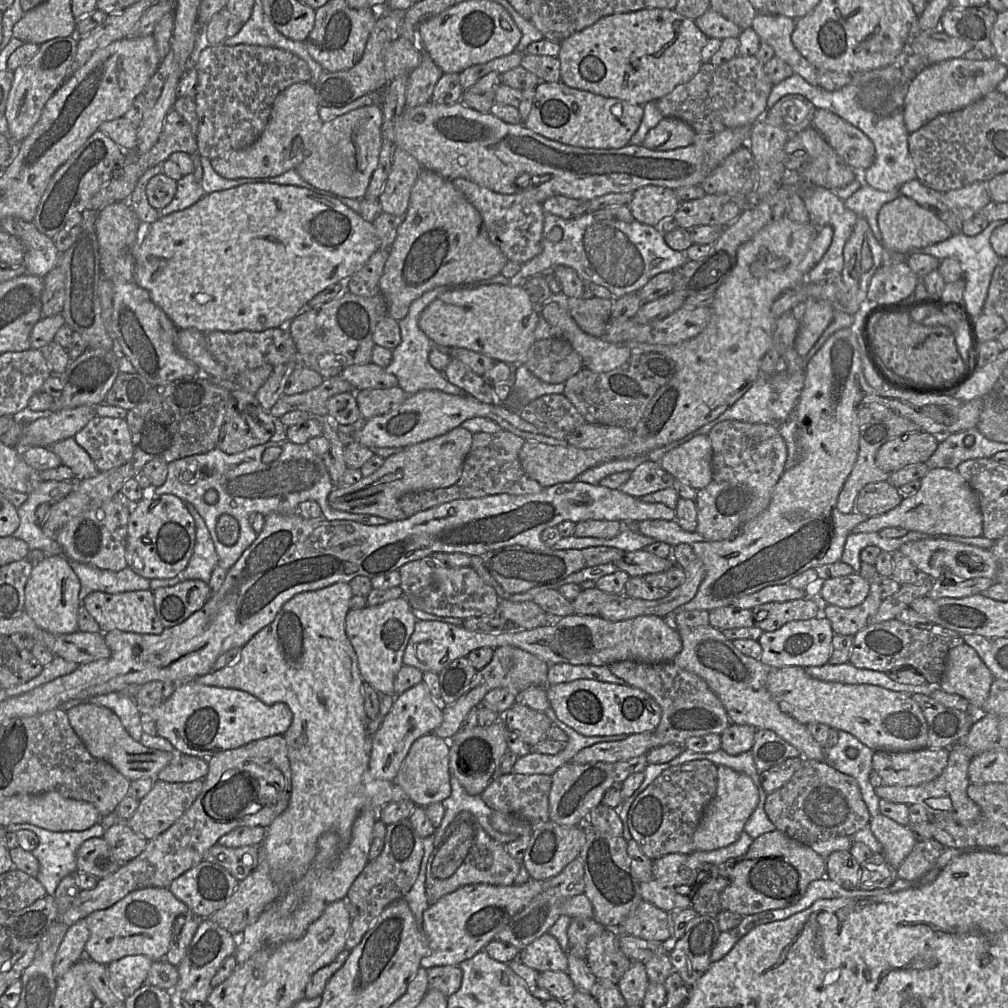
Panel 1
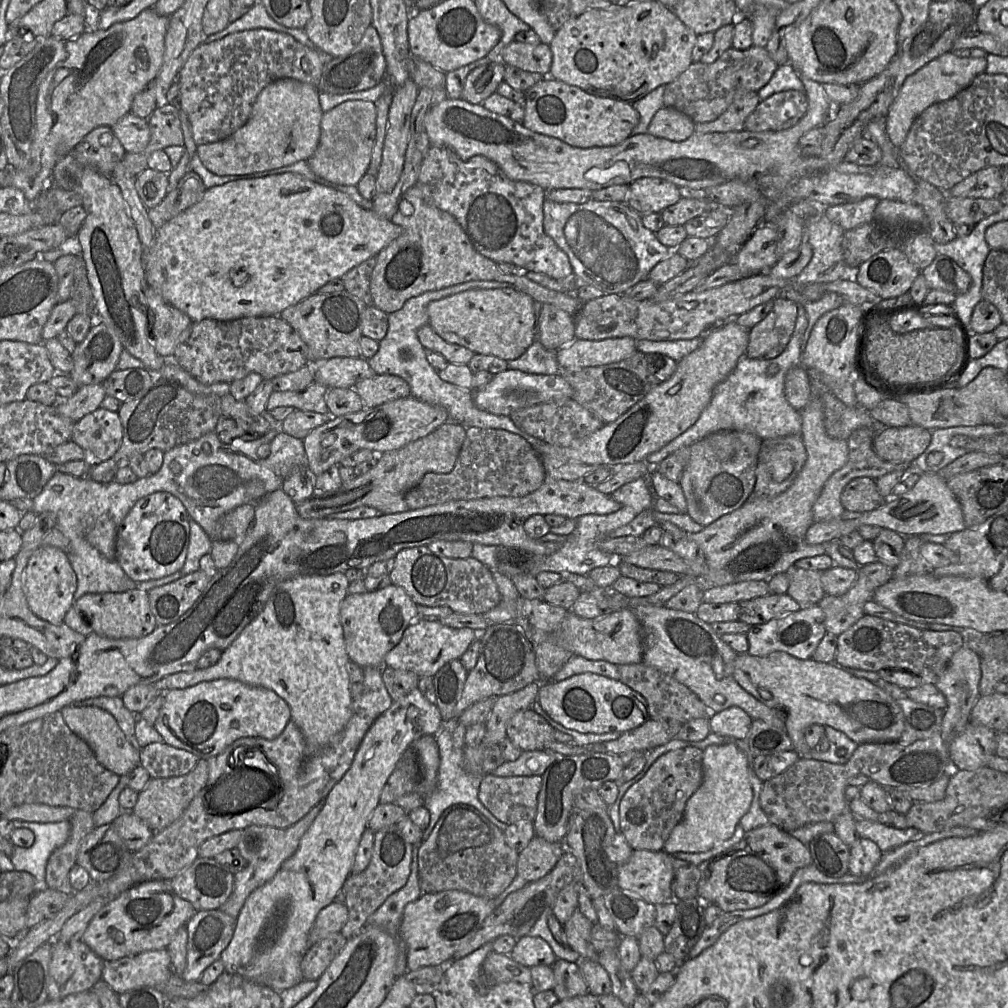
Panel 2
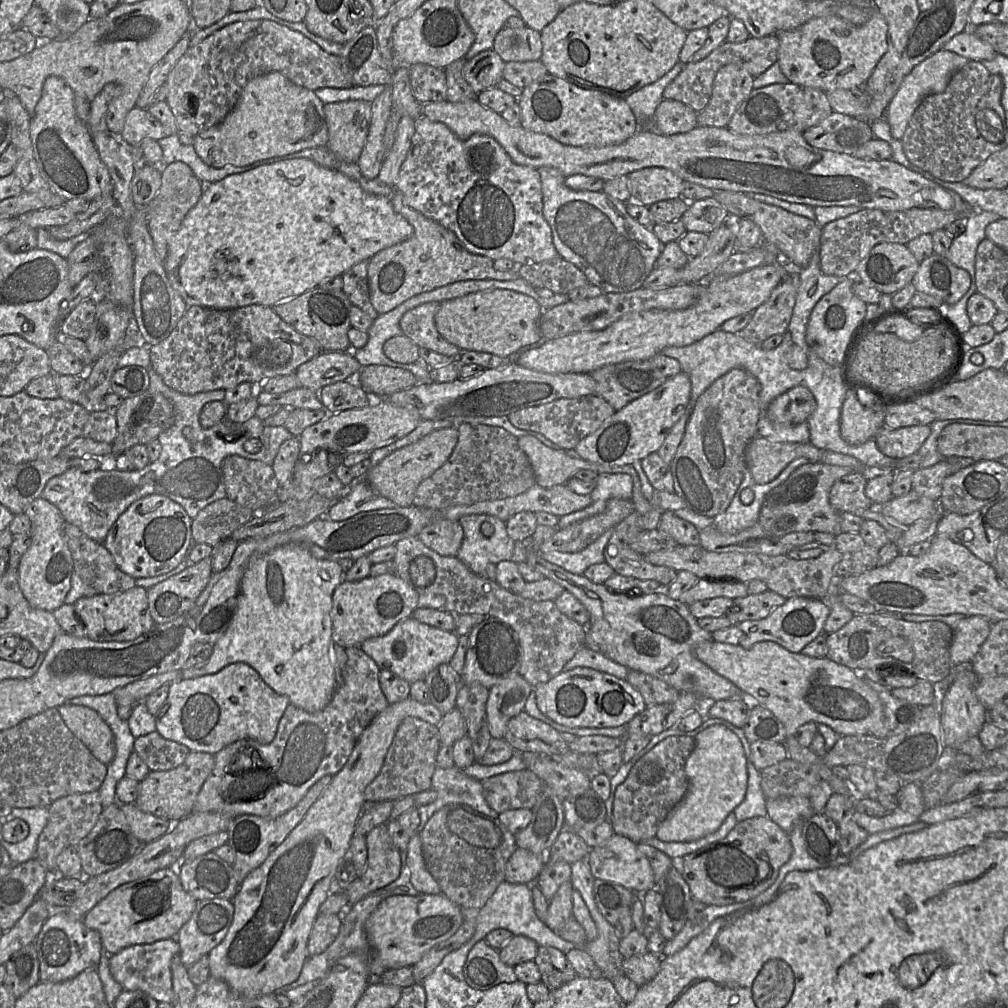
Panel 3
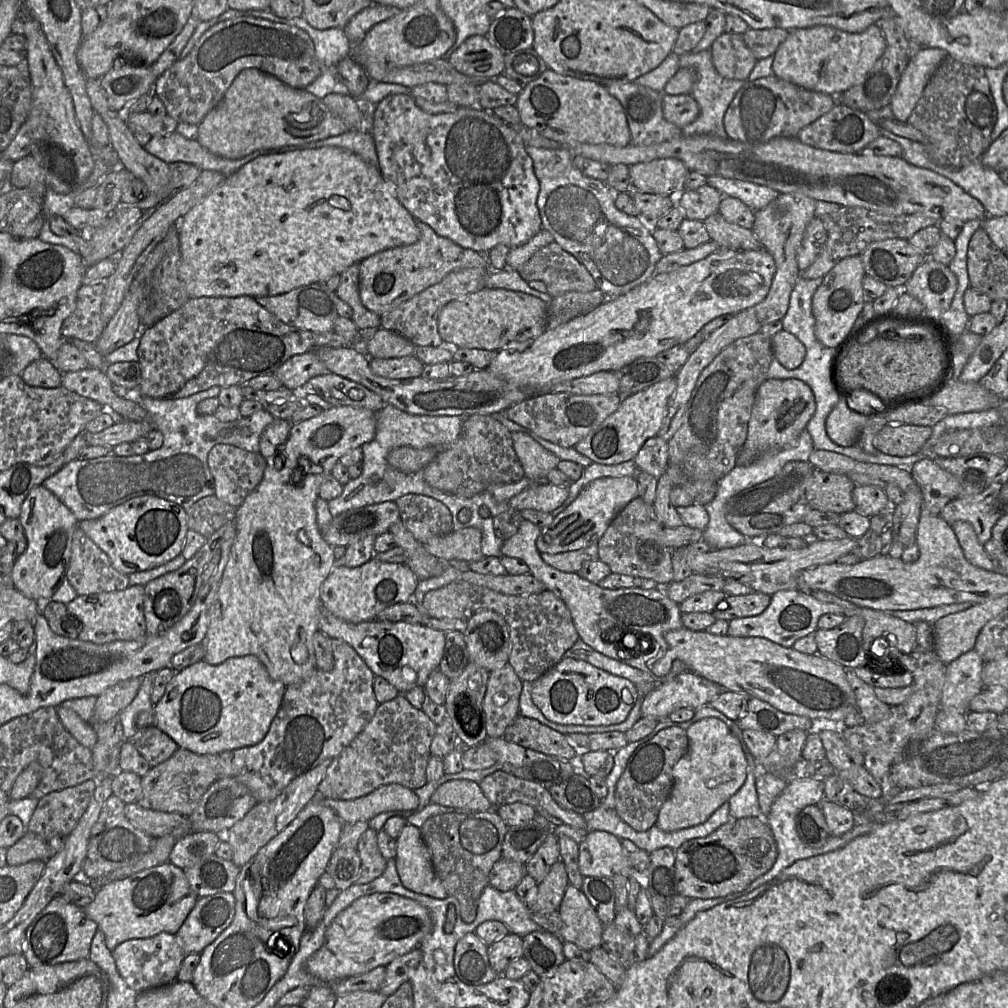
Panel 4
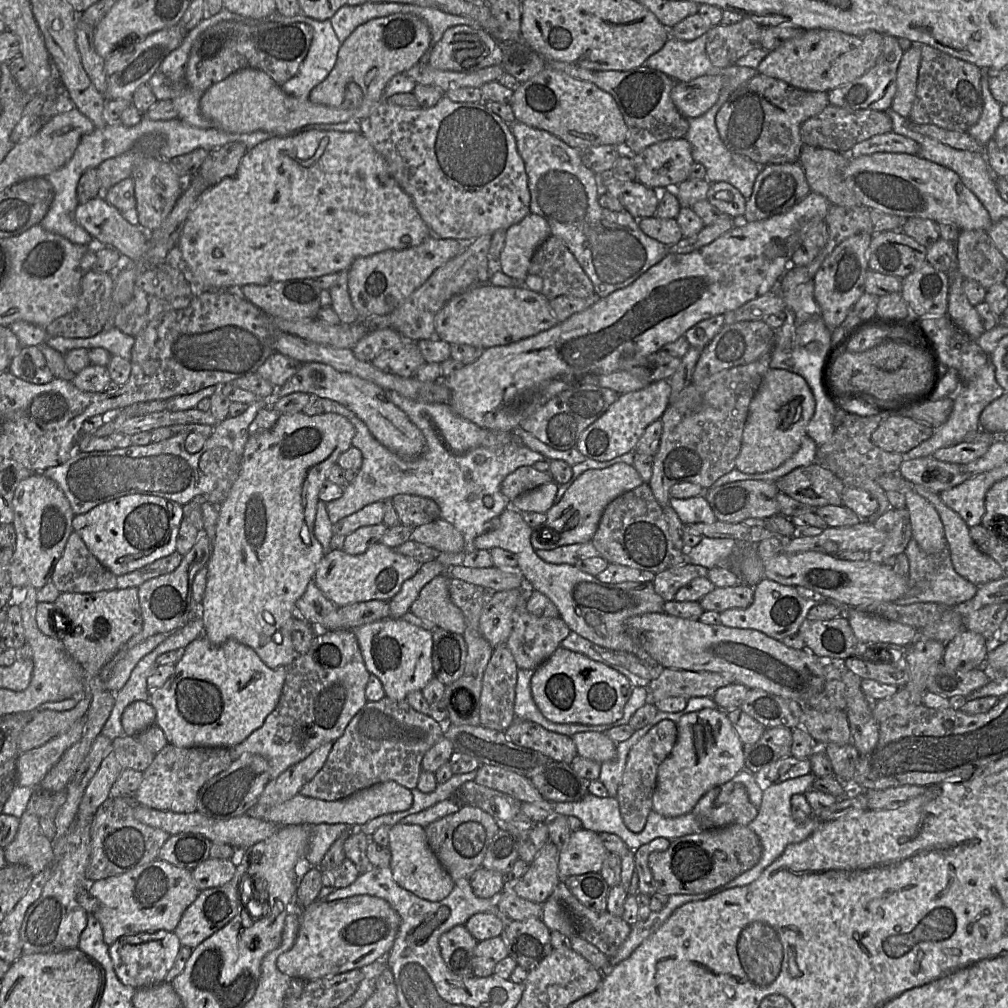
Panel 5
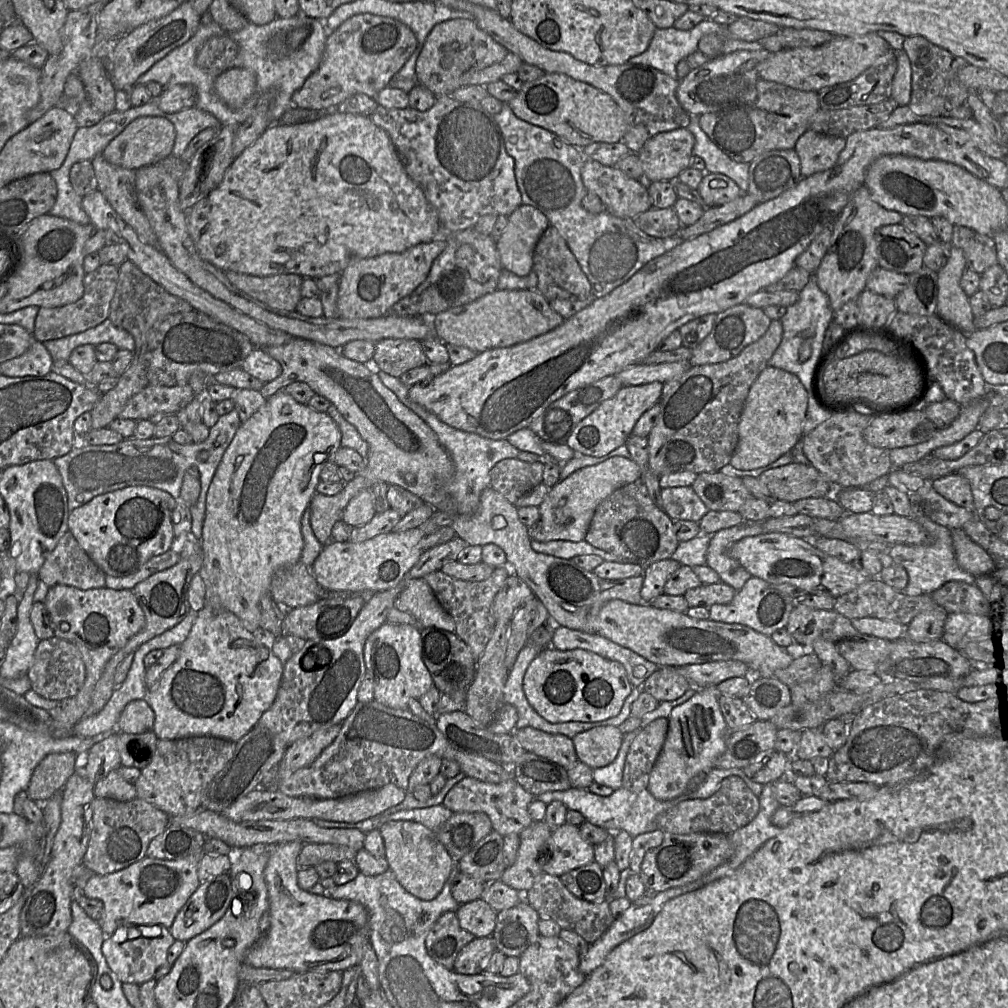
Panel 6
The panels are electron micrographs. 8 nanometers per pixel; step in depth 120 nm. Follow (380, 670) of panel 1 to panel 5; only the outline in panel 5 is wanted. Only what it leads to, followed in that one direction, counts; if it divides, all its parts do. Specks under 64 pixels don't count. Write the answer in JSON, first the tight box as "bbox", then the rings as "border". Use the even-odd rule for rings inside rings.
{"bbox":[314,542,421,607],"border":[[[378,542],[360,555],[350,555],[344,550],[329,550],[317,566],[314,582],[338,607],[370,600],[390,601],[400,591],[402,584],[418,572],[421,565],[415,559]]]}

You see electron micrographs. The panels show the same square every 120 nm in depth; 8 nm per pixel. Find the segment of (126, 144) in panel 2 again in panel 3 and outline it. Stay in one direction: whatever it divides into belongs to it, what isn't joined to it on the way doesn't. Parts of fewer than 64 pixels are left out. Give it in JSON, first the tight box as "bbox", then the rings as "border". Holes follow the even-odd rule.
{"bbox":[120,107,167,147],"border":[[[134,107],[124,121],[120,139],[130,147],[138,147],[144,139],[158,141],[167,137],[162,124],[147,109]]]}

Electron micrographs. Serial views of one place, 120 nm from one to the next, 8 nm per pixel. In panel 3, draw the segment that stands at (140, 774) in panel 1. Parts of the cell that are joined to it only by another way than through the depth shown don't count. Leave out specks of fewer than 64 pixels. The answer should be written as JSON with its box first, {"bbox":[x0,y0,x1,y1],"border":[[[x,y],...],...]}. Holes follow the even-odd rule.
{"bbox":[57,703,115,764],"border":[[[69,703],[62,704],[57,709],[68,729],[83,742],[93,756],[103,764],[109,764],[115,756],[114,736],[100,715],[89,707]]]}

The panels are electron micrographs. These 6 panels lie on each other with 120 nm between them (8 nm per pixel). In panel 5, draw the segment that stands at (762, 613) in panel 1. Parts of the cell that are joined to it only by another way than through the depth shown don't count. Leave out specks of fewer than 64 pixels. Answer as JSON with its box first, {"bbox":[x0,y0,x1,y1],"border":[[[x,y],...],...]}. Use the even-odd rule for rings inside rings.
{"bbox":[699,583,754,613],"border":[[[745,583],[737,586],[718,588],[706,594],[699,600],[704,611],[721,613],[727,609],[745,609],[754,600],[754,587]]]}

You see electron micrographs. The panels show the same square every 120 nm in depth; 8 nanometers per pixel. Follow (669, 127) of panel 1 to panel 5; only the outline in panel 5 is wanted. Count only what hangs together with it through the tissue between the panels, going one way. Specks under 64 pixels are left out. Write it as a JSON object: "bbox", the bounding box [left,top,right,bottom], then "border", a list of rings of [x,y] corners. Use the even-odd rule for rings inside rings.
{"bbox":[670,75,723,119],"border":[[[704,75],[688,82],[676,82],[670,96],[677,110],[687,119],[706,113],[717,102],[723,88],[719,75]]]}

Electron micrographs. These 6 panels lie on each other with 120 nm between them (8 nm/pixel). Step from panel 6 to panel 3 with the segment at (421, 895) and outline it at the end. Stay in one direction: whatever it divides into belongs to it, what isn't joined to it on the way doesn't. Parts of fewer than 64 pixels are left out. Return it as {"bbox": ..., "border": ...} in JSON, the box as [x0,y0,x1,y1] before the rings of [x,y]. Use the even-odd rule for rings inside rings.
{"bbox":[407,833,441,894],"border":[[[419,833],[411,836],[407,847],[407,866],[410,870],[410,882],[420,894],[440,894],[441,889],[427,870]]]}

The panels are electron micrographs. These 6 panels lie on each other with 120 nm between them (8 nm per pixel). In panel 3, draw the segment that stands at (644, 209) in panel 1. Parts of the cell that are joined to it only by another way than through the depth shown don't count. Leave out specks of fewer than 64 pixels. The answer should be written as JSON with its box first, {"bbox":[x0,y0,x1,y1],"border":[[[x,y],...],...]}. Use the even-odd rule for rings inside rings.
{"bbox":[628,167,684,207],"border":[[[648,167],[628,175],[631,200],[648,207],[656,202],[681,198],[684,181],[671,170]]]}

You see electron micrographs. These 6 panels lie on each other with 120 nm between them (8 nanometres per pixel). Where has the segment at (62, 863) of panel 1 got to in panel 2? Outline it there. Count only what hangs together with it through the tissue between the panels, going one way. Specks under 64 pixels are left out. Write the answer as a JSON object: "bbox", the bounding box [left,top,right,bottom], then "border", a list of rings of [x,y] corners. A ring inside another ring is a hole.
{"bbox":[9,820,70,888],"border":[[[14,820],[14,828],[27,828],[34,834],[34,842],[28,848],[14,846],[13,851],[9,858],[14,865],[15,870],[25,871],[30,873],[41,888],[46,888],[46,865],[51,854],[61,847],[70,835],[69,821],[53,822],[53,823],[38,823],[28,822],[22,820]]]}

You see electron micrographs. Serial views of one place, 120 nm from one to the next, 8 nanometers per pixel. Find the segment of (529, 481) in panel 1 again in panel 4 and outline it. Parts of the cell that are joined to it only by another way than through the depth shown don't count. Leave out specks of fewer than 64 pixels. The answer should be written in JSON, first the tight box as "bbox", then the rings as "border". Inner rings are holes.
{"bbox":[423,415,525,498],"border":[[[491,415],[467,417],[457,440],[447,449],[439,451],[423,472],[430,486],[465,498],[480,494],[493,484],[511,484],[525,477],[513,447],[511,432]]]}

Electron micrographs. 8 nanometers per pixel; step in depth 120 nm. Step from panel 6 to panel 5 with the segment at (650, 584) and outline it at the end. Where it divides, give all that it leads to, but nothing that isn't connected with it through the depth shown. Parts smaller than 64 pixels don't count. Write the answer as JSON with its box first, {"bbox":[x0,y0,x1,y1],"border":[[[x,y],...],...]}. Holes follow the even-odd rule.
{"bbox":[653,562,708,602],"border":[[[684,562],[676,567],[655,574],[653,586],[665,602],[675,600],[677,591],[695,578],[707,577],[708,569]]]}

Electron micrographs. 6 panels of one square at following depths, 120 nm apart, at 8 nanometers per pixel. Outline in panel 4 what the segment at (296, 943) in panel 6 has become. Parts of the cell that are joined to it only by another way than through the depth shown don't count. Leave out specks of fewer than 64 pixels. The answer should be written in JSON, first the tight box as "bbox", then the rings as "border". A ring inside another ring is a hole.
{"bbox":[305,892,431,983],"border":[[[389,892],[362,896],[334,918],[322,946],[306,960],[305,969],[324,983],[363,974],[418,948],[431,929],[429,911],[412,899]]]}

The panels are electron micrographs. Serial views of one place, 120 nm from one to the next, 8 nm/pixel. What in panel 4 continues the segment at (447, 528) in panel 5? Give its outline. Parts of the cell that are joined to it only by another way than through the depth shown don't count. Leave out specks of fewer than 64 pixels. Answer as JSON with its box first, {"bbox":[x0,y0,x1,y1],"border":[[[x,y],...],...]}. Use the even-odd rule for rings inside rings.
{"bbox":[422,527,485,563],"border":[[[471,527],[432,537],[422,545],[429,553],[442,560],[457,559],[470,563],[485,557],[481,551],[481,540],[481,530]]]}

